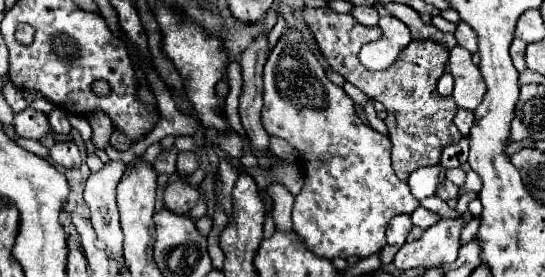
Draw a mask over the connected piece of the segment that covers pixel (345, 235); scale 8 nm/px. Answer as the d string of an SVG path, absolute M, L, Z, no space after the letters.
M297 28L285 30L285 34L283 34L283 36L279 38L279 42L273 46L273 50L271 50L269 58L267 58L265 72L263 72L263 84L265 84L265 90L263 90L263 102L265 102L265 104L263 104L263 116L261 116L261 120L263 120L263 126L265 126L267 134L273 134L273 136L277 136L277 138L287 140L293 148L301 150L301 158L303 158L305 186L303 186L303 190L299 192L299 196L295 196L295 206L293 206L293 230L295 230L301 238L305 238L309 250L313 250L317 256L323 256L323 258L329 258L329 260L333 260L333 258L349 258L349 256L367 258L367 256L379 252L379 250L387 244L387 240L385 240L385 228L387 228L389 220L391 220L395 214L403 214L403 212L411 214L411 212L419 206L419 202L417 202L417 200L413 198L413 194L409 192L407 182L403 182L403 180L399 180L399 178L395 176L395 170L393 170L393 166L391 166L391 142L389 142L389 138L381 136L381 134L375 132L371 126L367 126L367 124L363 124L363 122L359 120L359 116L357 116L357 112L355 112L355 102L345 94L345 90L343 90L341 86L335 86L335 84L327 78L325 68L319 64L319 60L317 60L317 56L313 54L313 50L305 44L303 32L297 30Z

